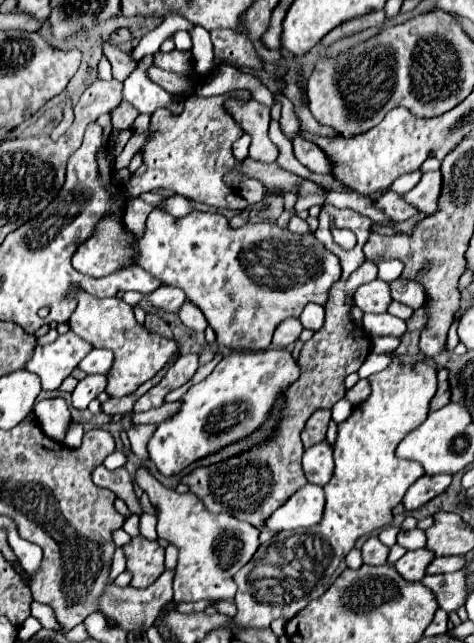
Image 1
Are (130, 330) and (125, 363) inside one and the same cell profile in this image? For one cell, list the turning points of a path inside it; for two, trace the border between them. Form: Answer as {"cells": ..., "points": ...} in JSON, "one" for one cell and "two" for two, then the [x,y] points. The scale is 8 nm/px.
{"cells":"one","points":[[126,347]]}

